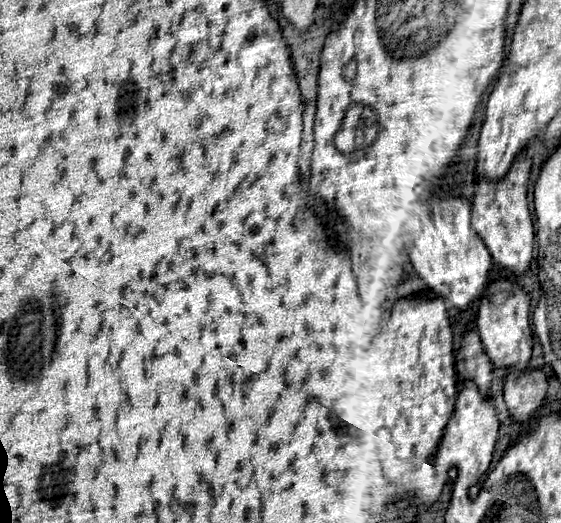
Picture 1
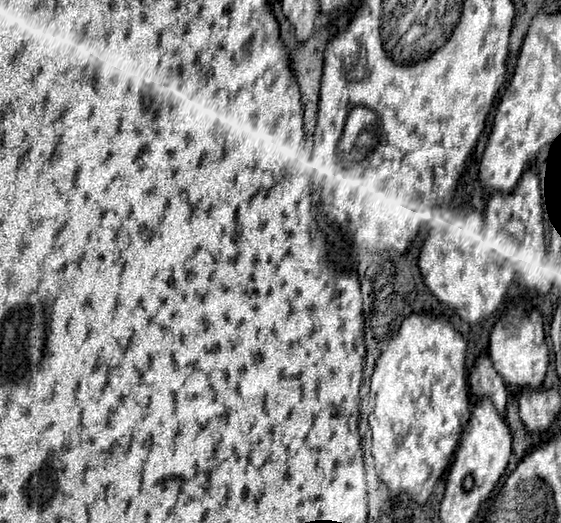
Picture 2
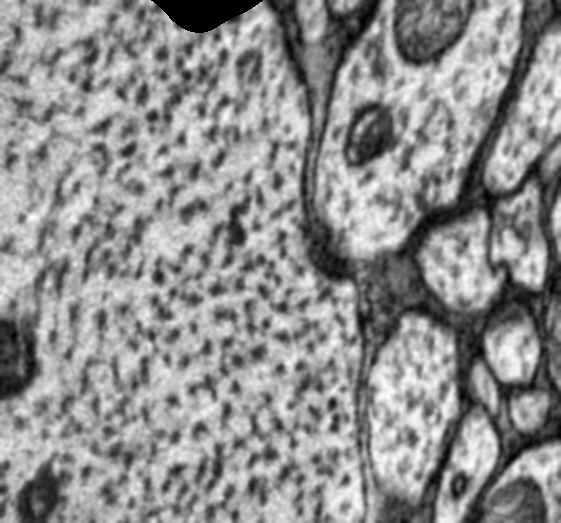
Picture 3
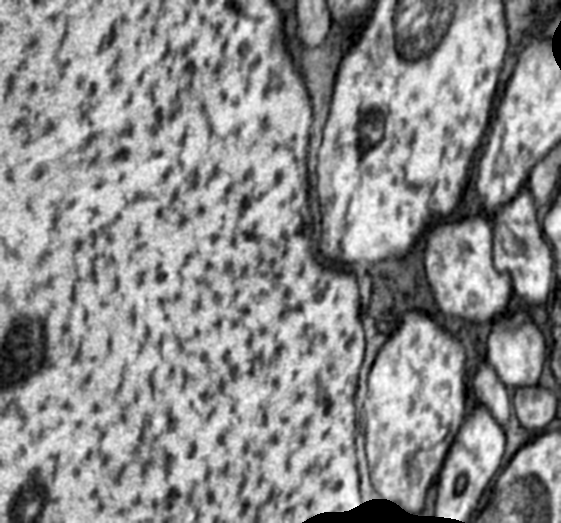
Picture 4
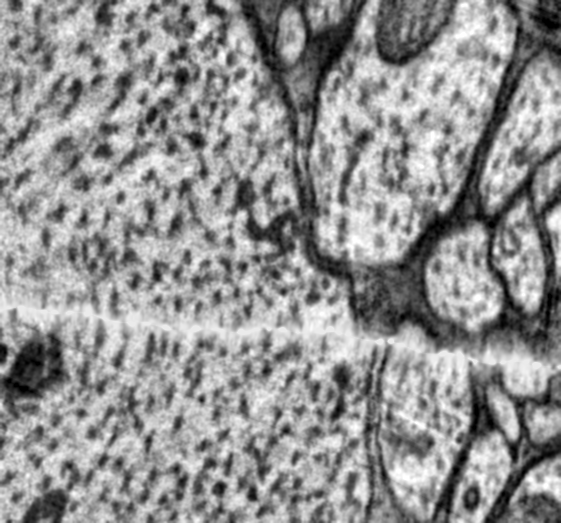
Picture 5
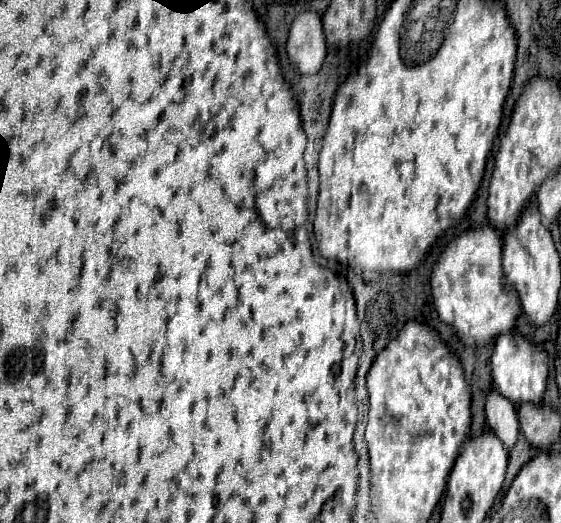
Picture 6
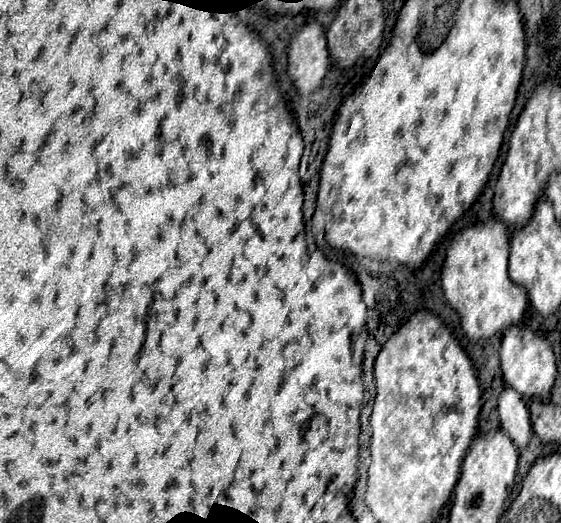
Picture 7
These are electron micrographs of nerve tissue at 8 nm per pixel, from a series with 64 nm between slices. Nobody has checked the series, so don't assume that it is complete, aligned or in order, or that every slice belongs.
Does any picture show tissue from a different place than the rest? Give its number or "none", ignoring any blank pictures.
none

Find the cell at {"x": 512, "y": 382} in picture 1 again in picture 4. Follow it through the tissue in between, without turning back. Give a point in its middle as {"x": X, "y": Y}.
{"x": 536, "y": 406}

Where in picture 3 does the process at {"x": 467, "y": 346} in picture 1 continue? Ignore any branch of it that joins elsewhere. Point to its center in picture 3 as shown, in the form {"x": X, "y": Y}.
{"x": 481, "y": 386}

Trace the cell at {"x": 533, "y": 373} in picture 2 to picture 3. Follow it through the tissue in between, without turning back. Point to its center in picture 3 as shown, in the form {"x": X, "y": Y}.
{"x": 512, "y": 347}

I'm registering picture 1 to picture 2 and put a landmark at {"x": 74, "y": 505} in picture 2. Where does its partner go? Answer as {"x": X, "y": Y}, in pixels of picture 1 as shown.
{"x": 86, "y": 513}

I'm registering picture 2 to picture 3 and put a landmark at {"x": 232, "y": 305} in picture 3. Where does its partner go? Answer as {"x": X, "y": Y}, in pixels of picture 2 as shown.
{"x": 240, "y": 309}

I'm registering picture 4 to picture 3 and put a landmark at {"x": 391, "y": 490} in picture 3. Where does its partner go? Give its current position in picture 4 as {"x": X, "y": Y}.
{"x": 388, "y": 488}

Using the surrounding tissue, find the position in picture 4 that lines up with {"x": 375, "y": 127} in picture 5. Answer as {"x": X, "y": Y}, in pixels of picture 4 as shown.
{"x": 386, "y": 124}

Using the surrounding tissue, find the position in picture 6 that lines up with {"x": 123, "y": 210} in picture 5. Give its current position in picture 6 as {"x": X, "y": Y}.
{"x": 134, "y": 210}

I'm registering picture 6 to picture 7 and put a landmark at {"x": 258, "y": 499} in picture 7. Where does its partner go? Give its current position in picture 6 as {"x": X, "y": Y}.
{"x": 255, "y": 512}

